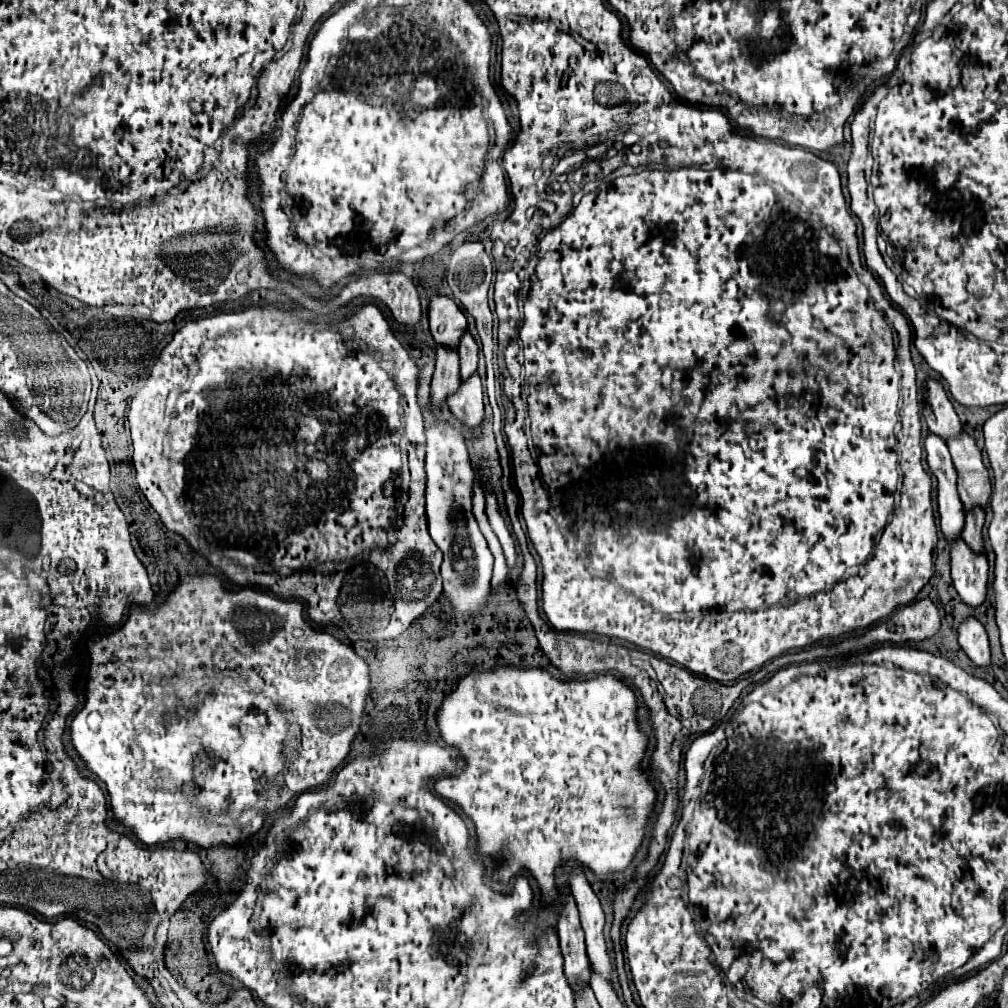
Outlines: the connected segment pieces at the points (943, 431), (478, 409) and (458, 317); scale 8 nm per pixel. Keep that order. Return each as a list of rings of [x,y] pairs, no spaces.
[[[929,380],[929,384],[927,384],[927,404],[929,404],[931,414],[933,414],[931,418],[925,418],[931,434],[939,434],[939,438],[943,442],[959,438],[963,434],[961,420],[955,414],[953,404],[947,398],[945,388],[935,380]]]
[[[473,374],[467,382],[461,382],[461,388],[449,396],[447,406],[463,426],[469,430],[479,428],[483,422],[483,390],[479,374]]]
[[[433,296],[429,304],[429,330],[437,344],[453,350],[467,330],[467,318],[451,298]]]

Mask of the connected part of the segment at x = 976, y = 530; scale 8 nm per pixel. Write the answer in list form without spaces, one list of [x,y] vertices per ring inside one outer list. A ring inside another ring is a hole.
[[[981,508],[967,510],[963,540],[975,554],[985,554],[985,542],[983,542],[983,534],[981,534],[983,524],[985,524],[985,512]]]

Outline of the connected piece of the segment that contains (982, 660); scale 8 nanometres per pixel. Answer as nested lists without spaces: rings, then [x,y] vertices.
[[[969,618],[959,626],[959,644],[965,650],[965,654],[973,660],[977,666],[989,666],[991,664],[991,652],[989,652],[989,640],[983,624],[975,618]]]

